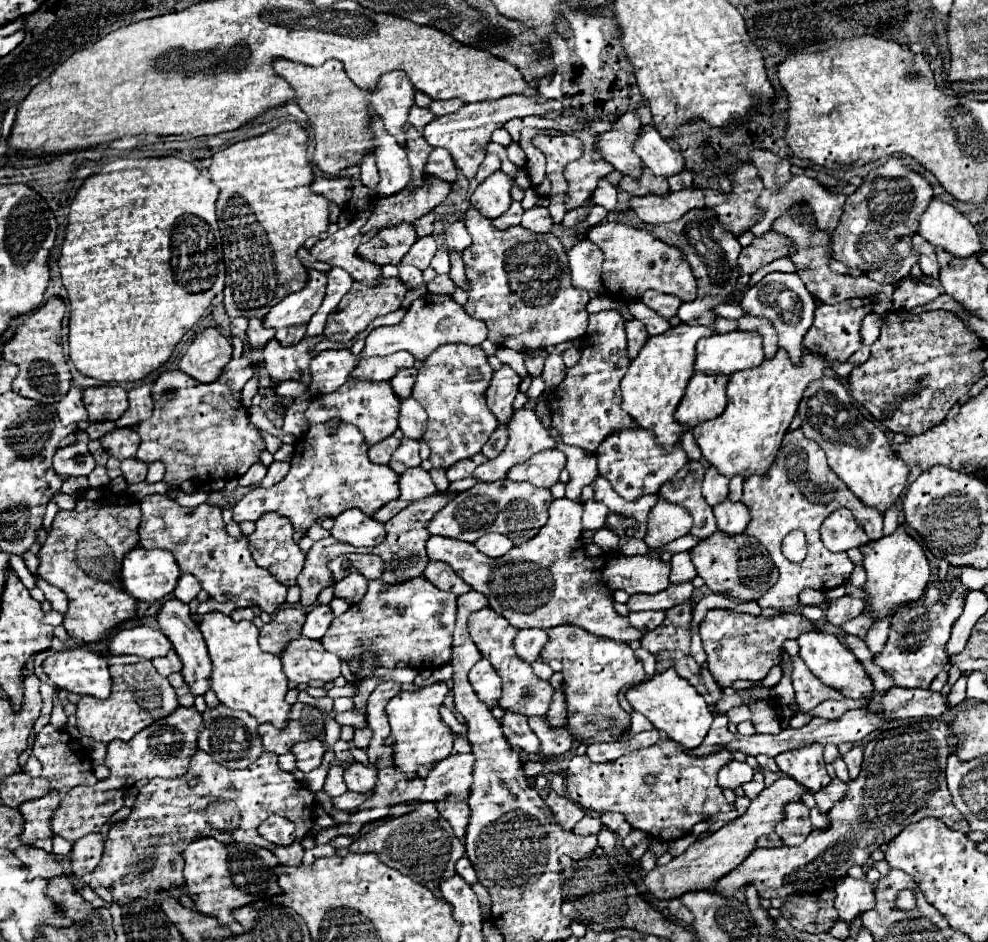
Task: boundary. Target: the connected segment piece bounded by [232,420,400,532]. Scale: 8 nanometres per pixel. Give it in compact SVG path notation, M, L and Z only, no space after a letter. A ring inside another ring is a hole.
M330 420L326 424L314 424L310 426L310 430L302 436L302 440L296 440L296 452L292 456L292 468L288 472L288 476L278 482L276 486L272 486L270 490L262 490L262 488L254 488L252 492L248 492L234 508L232 508L232 518L234 522L256 522L260 516L264 516L266 512L276 512L284 518L288 518L292 522L294 530L308 530L316 520L320 520L322 516L328 518L336 518L338 514L342 514L348 508L358 508L362 510L366 516L372 516L378 508L382 508L384 504L396 500L400 496L400 488L398 488L398 474L390 468L390 466L378 466L372 464L368 460L368 444L362 436L362 432L354 426L354 424L344 424L338 420Z

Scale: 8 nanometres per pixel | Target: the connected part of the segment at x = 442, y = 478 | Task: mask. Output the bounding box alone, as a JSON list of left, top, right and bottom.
[430,468,450,492]

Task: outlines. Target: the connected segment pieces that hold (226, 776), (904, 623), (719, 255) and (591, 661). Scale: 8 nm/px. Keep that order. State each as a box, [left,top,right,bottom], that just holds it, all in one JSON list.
[[104,750,314,866],[874,580,966,688],[654,208,750,330],[542,626,646,744]]

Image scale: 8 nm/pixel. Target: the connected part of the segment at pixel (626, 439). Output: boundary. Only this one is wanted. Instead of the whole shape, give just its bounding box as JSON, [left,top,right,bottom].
[598,426,688,500]

